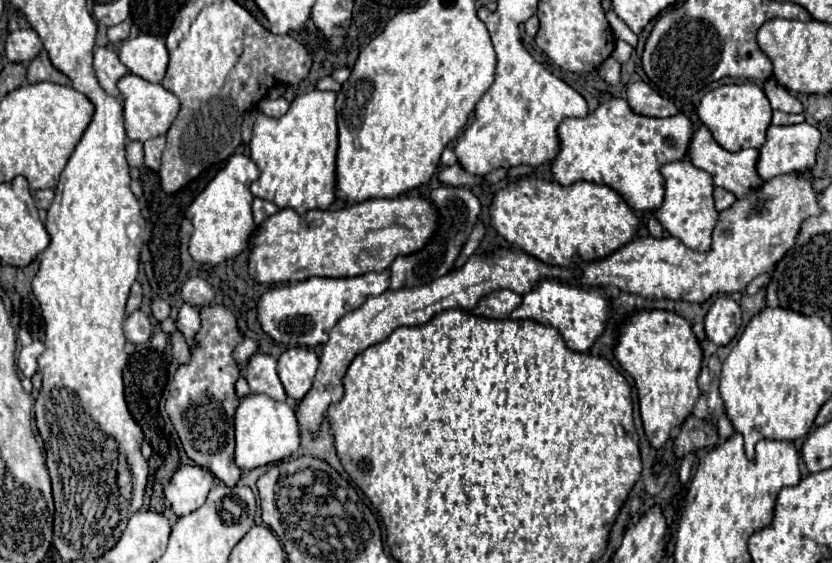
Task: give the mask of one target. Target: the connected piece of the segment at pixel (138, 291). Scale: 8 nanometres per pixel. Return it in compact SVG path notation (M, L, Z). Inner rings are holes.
M134 282L132 284L132 290L130 290L128 304L126 304L126 312L138 310L140 308L140 302L142 302L142 286L140 286L140 282Z

